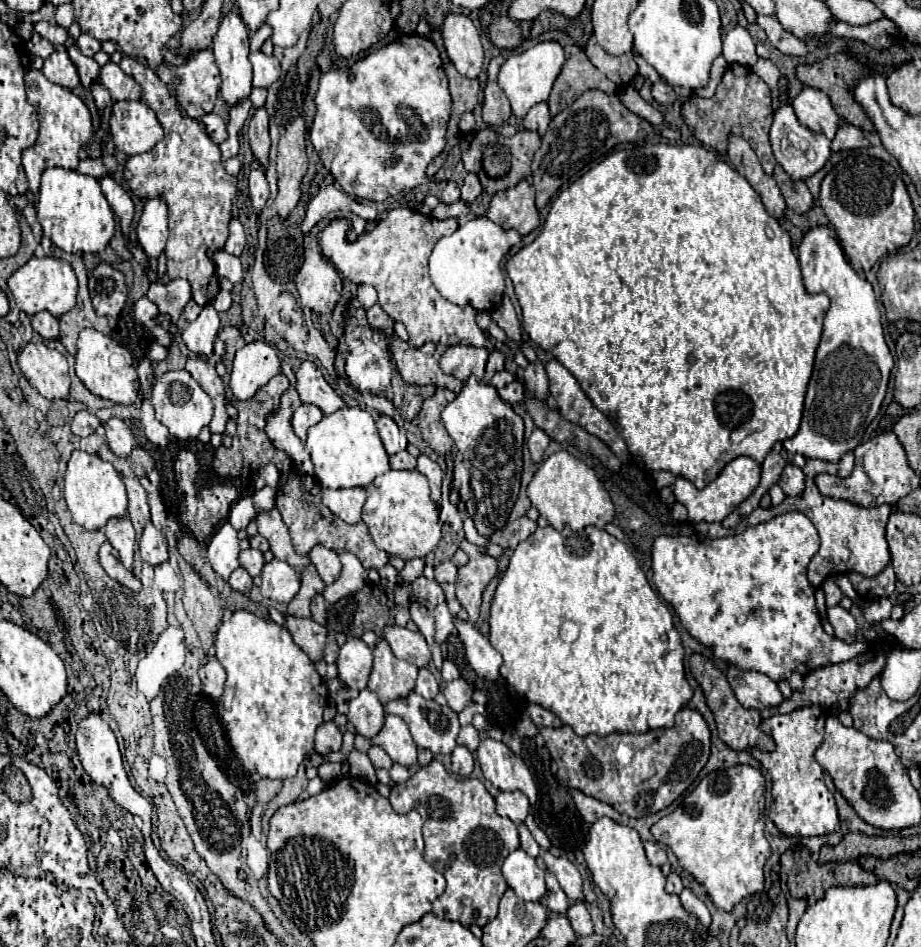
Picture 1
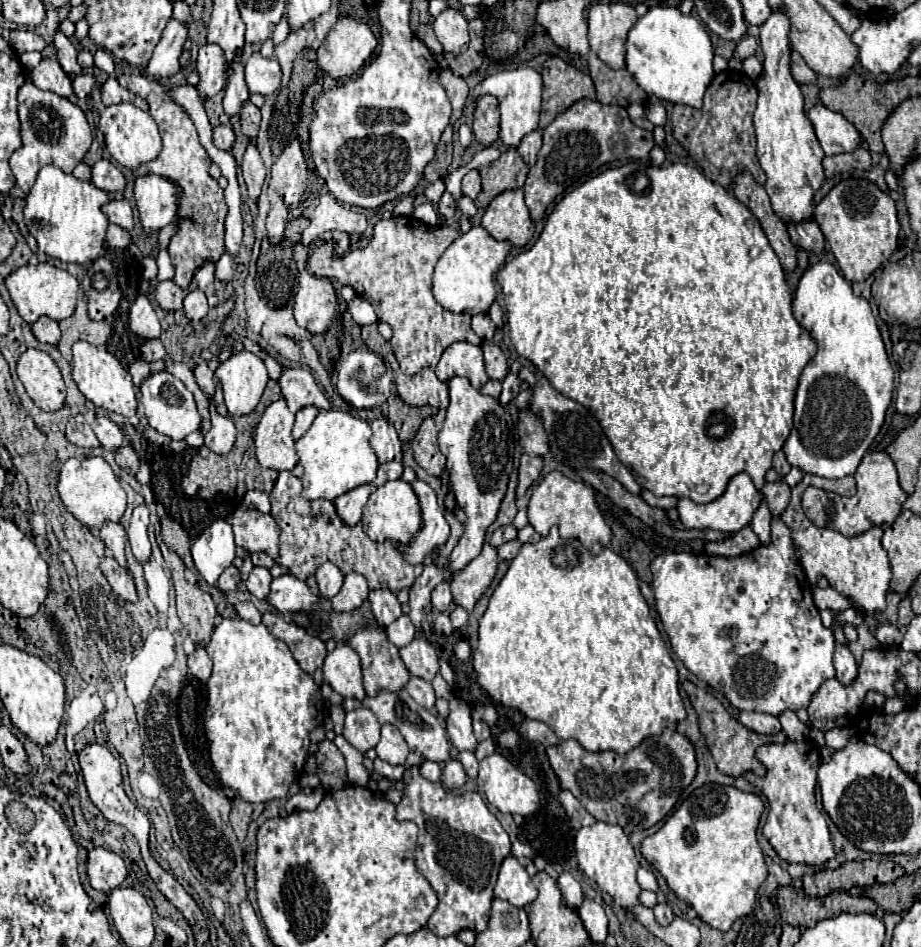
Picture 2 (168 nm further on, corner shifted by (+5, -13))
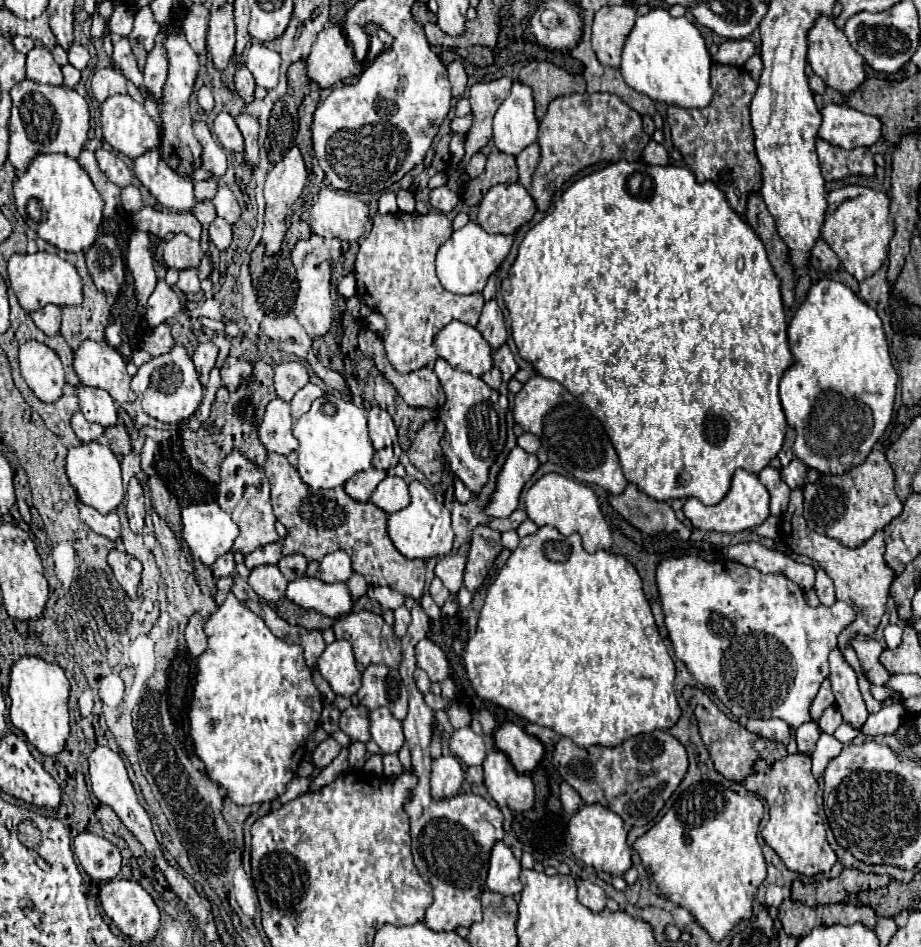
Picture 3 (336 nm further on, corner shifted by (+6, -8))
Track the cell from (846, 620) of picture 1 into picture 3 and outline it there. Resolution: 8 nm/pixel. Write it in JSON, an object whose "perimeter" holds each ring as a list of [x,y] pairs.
{"perimeter":[[[837,647],[829,653],[829,665],[831,665],[829,681],[833,687],[835,703],[843,713],[843,723],[861,729],[869,713],[865,709],[861,691],[857,687],[857,675],[851,669],[851,665],[843,659],[843,653]]]}

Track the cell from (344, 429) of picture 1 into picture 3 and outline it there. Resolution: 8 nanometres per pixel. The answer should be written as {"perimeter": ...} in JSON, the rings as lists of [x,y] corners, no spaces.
{"perimeter":[[[323,395],[313,401],[311,409],[295,423],[293,435],[299,441],[299,465],[301,479],[313,489],[333,489],[343,485],[351,475],[371,469],[373,445],[367,437],[367,411],[355,407],[339,397]]]}

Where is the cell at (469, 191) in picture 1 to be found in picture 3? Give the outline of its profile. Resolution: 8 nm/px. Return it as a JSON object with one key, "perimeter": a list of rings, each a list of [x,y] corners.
{"perimeter":[[[475,153],[473,157],[471,157],[471,161],[467,163],[467,175],[469,175],[469,179],[475,179],[475,177],[479,177],[481,173],[483,173],[483,169],[485,169],[485,153]]]}

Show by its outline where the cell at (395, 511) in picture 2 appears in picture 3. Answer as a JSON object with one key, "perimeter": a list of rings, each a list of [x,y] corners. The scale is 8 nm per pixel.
{"perimeter":[[[387,475],[377,489],[373,491],[371,501],[381,507],[385,513],[401,511],[405,505],[409,505],[409,491],[407,491],[407,481],[397,477],[397,475]]]}

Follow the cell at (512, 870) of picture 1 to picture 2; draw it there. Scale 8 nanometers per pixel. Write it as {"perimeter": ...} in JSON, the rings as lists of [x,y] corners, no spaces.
{"perimeter":[[[514,856],[502,862],[498,882],[494,888],[494,896],[510,902],[516,908],[528,908],[536,900],[538,890],[532,884],[526,868],[520,866]]]}

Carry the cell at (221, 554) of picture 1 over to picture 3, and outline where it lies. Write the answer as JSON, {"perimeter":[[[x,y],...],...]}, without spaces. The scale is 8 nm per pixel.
{"perimeter":[[[195,503],[183,509],[183,539],[205,565],[231,551],[237,525],[217,503]]]}

